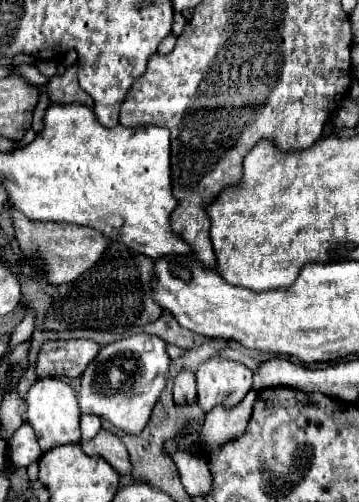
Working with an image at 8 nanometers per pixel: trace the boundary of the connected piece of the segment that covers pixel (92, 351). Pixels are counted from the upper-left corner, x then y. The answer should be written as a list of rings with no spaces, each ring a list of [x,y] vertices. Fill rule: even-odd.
[[[47,340],[43,342],[37,362],[35,374],[43,376],[67,376],[77,378],[85,370],[85,364],[93,360],[99,352],[99,344],[91,340]]]

